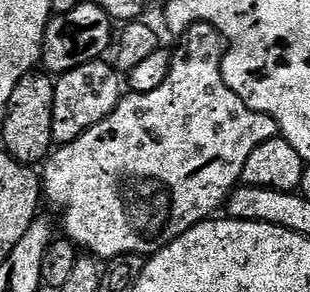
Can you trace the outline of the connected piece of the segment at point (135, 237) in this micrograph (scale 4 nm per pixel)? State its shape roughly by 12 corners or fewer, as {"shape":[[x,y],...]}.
{"shape":[[209,24],[161,88],[63,144],[45,198],[88,255],[150,256],[279,134]]}

